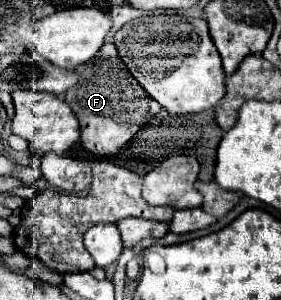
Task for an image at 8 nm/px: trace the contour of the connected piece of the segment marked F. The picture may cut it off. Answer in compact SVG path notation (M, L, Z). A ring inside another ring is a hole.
M106 42L92 60L84 62L74 72L78 74L78 84L64 94L64 100L80 122L82 146L96 156L114 154L160 112L158 102L154 102L126 70L112 42Z

